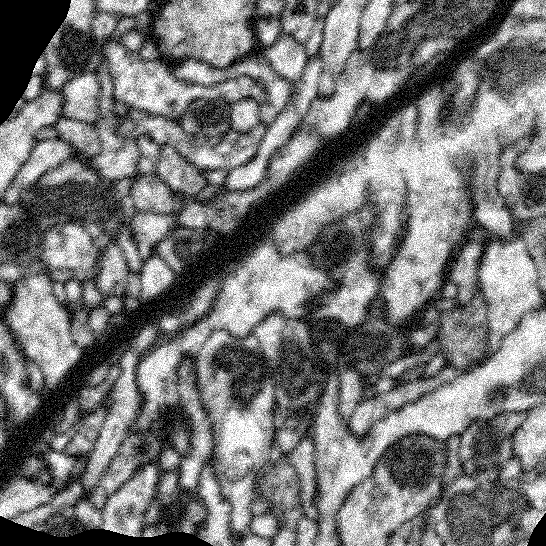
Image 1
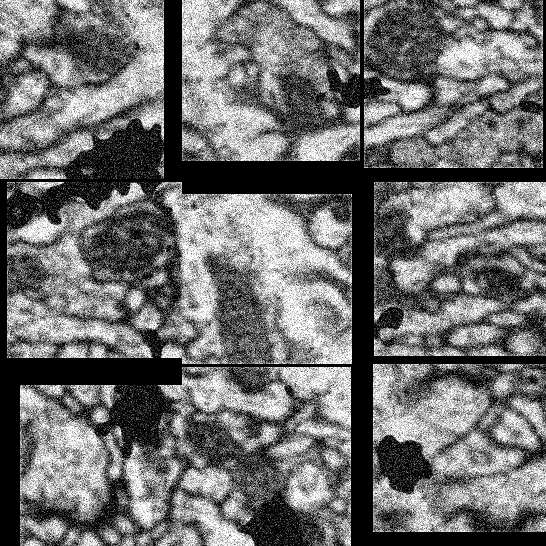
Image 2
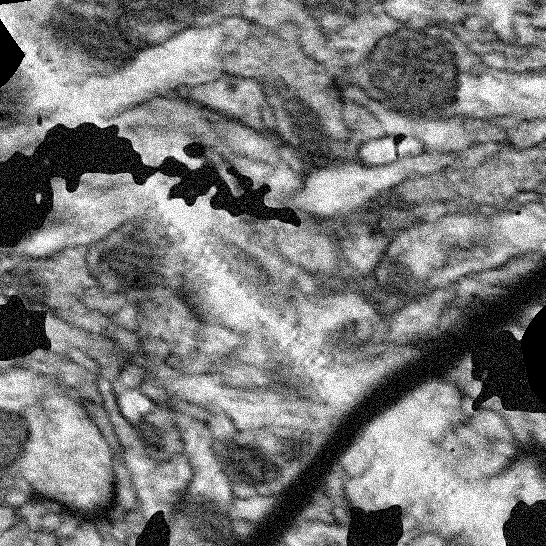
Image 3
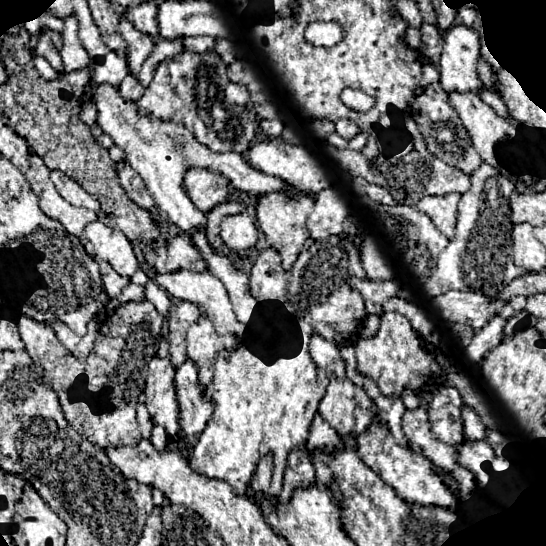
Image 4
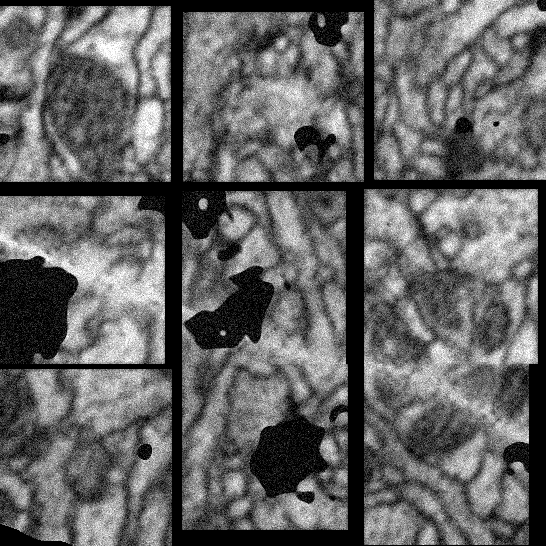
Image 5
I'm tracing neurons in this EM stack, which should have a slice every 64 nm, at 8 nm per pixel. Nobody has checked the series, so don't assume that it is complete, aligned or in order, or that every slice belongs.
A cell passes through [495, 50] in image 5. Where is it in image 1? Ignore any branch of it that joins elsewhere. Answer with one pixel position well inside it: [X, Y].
[0, 352]

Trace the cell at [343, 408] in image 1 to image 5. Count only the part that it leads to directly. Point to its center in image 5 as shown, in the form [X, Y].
[146, 132]

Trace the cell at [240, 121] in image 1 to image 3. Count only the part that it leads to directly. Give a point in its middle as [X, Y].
[133, 405]

